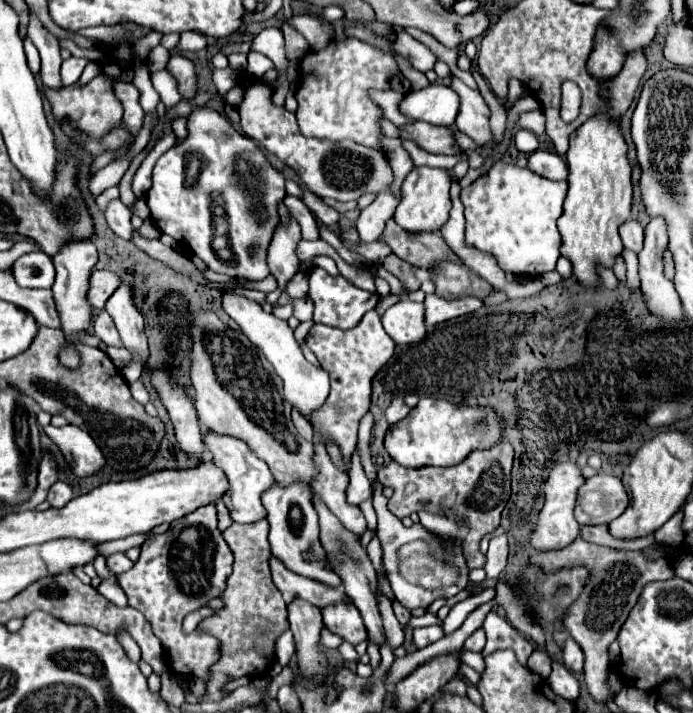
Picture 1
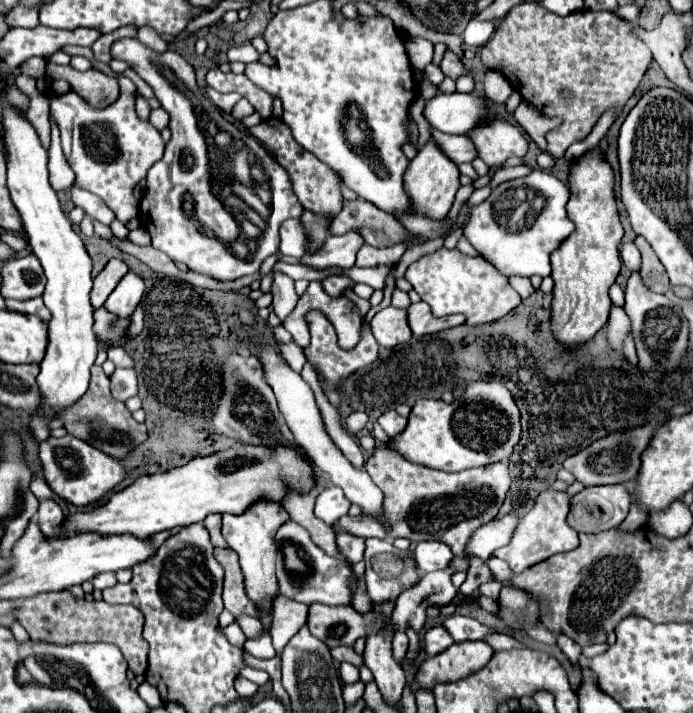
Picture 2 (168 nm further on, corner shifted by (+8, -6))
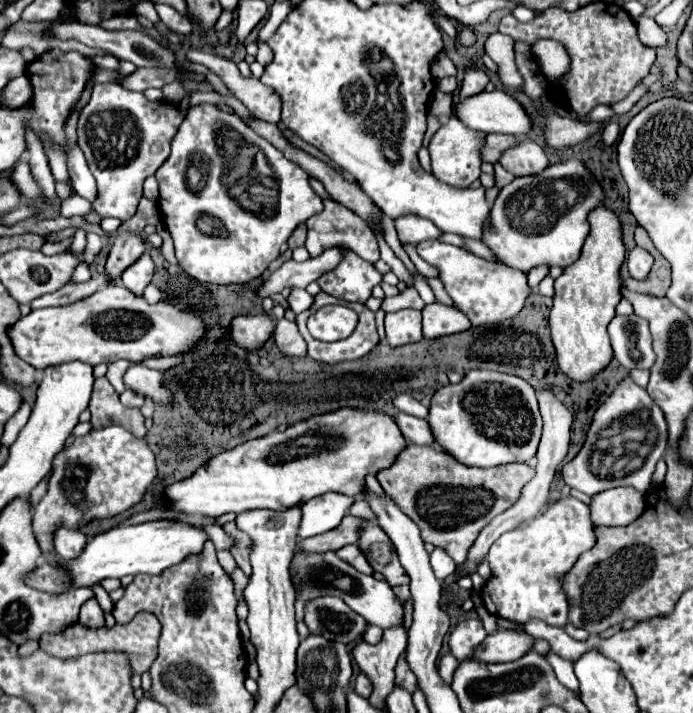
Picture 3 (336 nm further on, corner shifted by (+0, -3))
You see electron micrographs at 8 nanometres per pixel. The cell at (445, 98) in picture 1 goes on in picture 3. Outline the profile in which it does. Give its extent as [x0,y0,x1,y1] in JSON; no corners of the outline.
[454,91,530,135]

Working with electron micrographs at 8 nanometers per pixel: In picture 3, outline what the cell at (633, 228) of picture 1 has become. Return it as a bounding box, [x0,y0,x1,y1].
[628,247,654,279]

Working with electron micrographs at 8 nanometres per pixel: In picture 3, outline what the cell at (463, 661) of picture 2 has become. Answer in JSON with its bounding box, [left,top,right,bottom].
[474,631,534,663]

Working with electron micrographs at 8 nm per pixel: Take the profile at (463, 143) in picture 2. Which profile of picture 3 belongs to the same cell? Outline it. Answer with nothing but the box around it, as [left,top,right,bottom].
[480,135,516,163]

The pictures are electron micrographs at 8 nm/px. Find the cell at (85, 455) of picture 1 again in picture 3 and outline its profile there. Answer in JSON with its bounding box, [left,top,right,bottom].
[34,425,154,565]

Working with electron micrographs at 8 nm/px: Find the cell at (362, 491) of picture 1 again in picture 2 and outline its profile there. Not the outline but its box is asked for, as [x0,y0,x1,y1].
[314,486,350,526]

